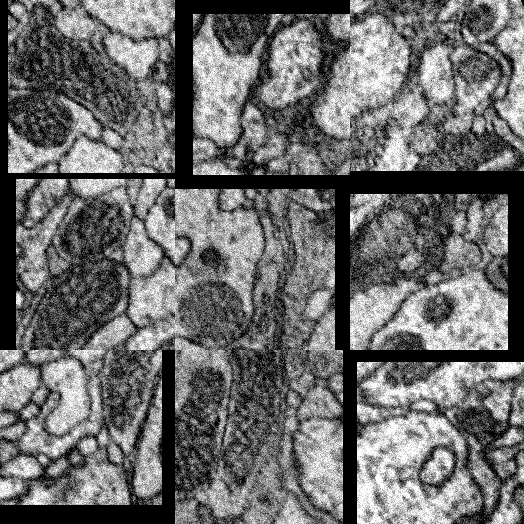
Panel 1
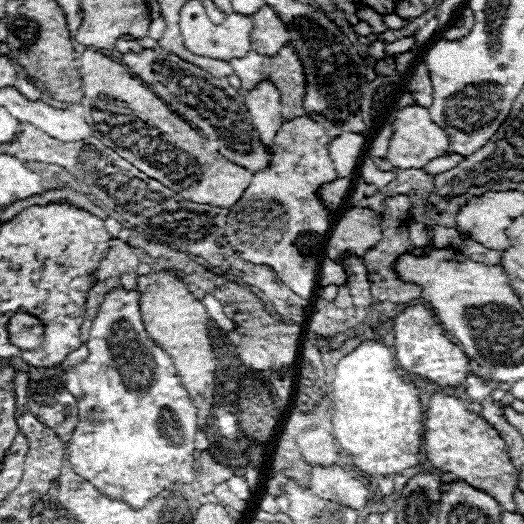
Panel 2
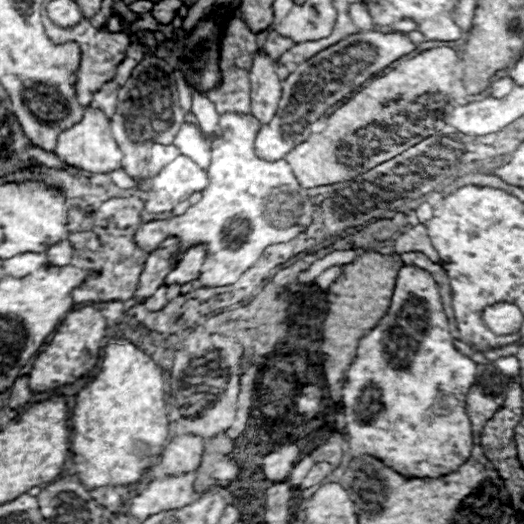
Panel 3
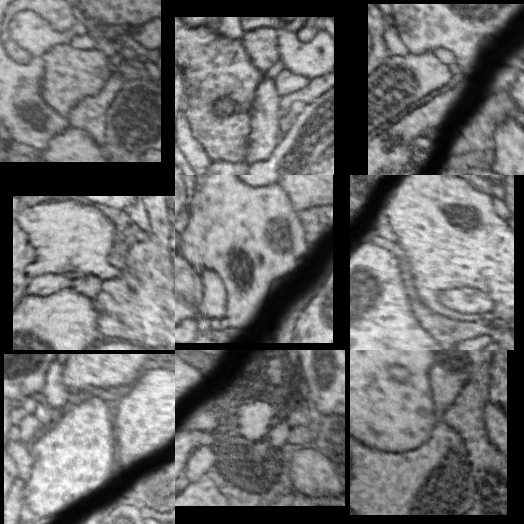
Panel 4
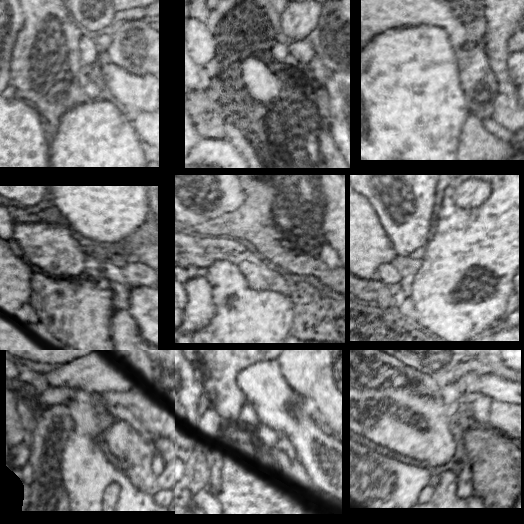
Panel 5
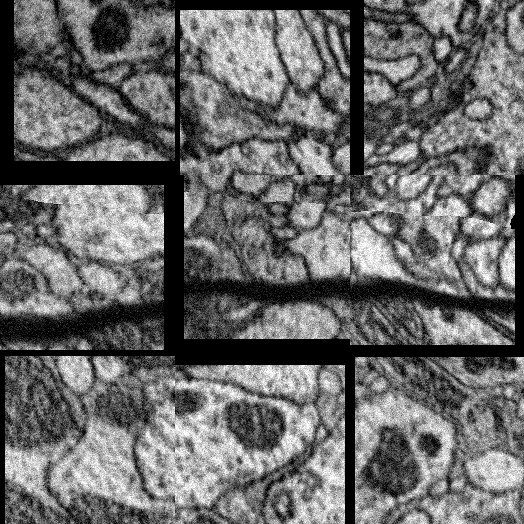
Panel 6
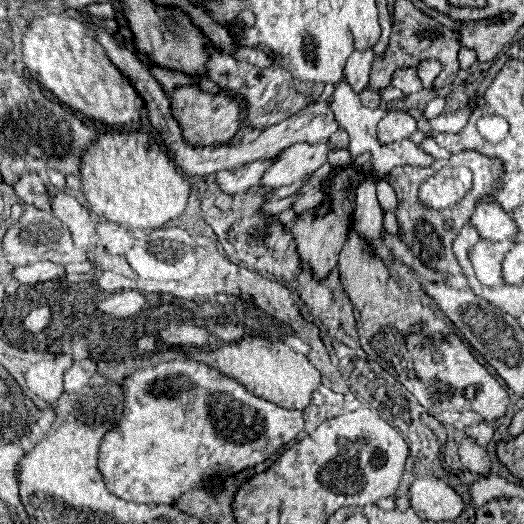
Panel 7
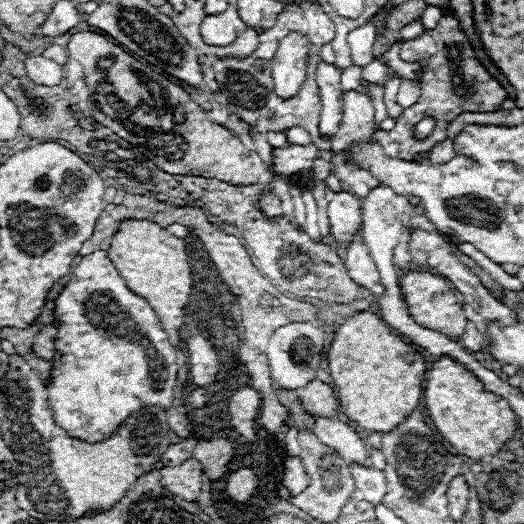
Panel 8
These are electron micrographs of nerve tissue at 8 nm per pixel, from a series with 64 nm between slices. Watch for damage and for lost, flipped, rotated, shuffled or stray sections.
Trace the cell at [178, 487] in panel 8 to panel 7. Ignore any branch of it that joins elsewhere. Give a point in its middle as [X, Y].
[43, 379]

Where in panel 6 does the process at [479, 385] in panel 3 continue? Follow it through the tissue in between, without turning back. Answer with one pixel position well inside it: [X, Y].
[98, 484]

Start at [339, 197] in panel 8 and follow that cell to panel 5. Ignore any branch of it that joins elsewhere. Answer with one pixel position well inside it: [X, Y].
[152, 307]

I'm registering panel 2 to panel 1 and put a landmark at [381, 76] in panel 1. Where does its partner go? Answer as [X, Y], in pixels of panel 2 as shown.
[363, 444]

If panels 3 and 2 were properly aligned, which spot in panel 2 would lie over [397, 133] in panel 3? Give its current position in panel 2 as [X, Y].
[137, 144]

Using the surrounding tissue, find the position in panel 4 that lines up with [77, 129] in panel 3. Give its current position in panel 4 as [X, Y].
[72, 139]

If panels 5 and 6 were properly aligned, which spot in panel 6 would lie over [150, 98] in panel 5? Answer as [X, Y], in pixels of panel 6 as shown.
[60, 284]

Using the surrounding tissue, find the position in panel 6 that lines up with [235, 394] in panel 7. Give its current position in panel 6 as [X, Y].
[252, 399]

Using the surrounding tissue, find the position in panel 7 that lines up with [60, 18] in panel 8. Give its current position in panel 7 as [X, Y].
[523, 423]

